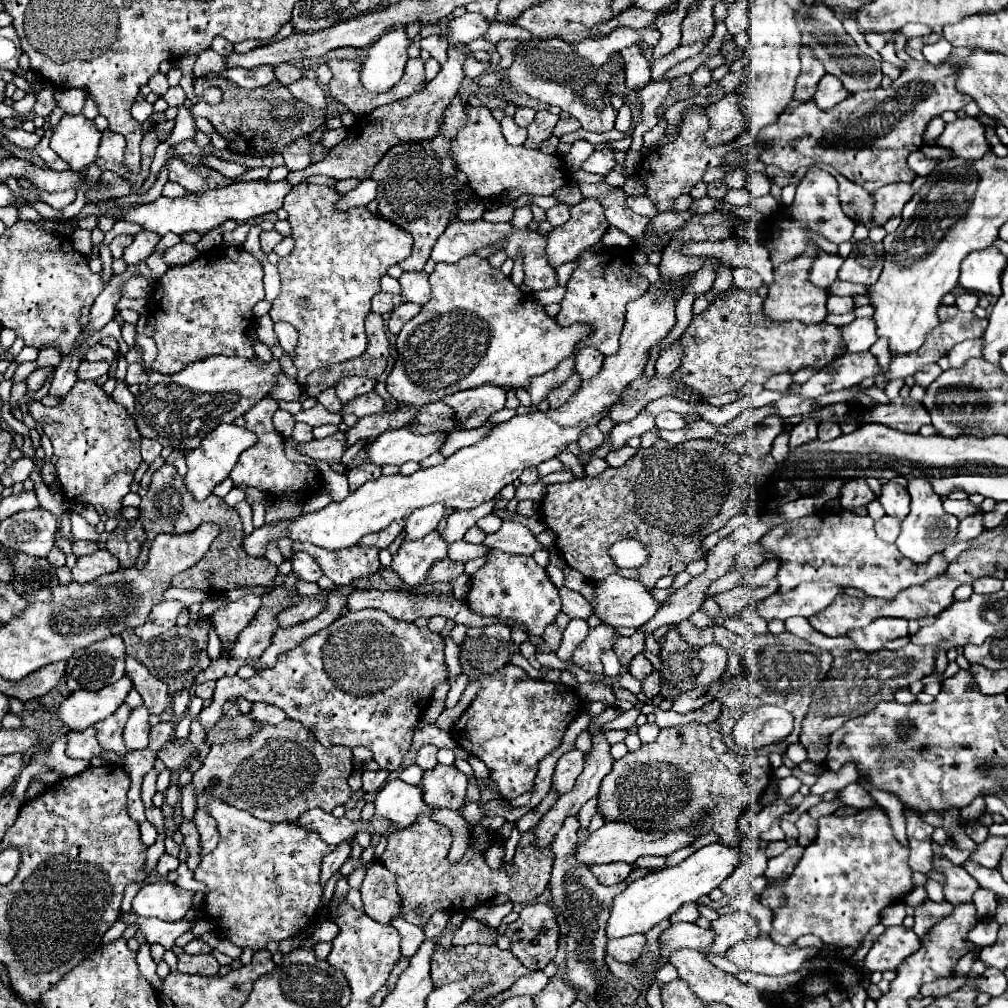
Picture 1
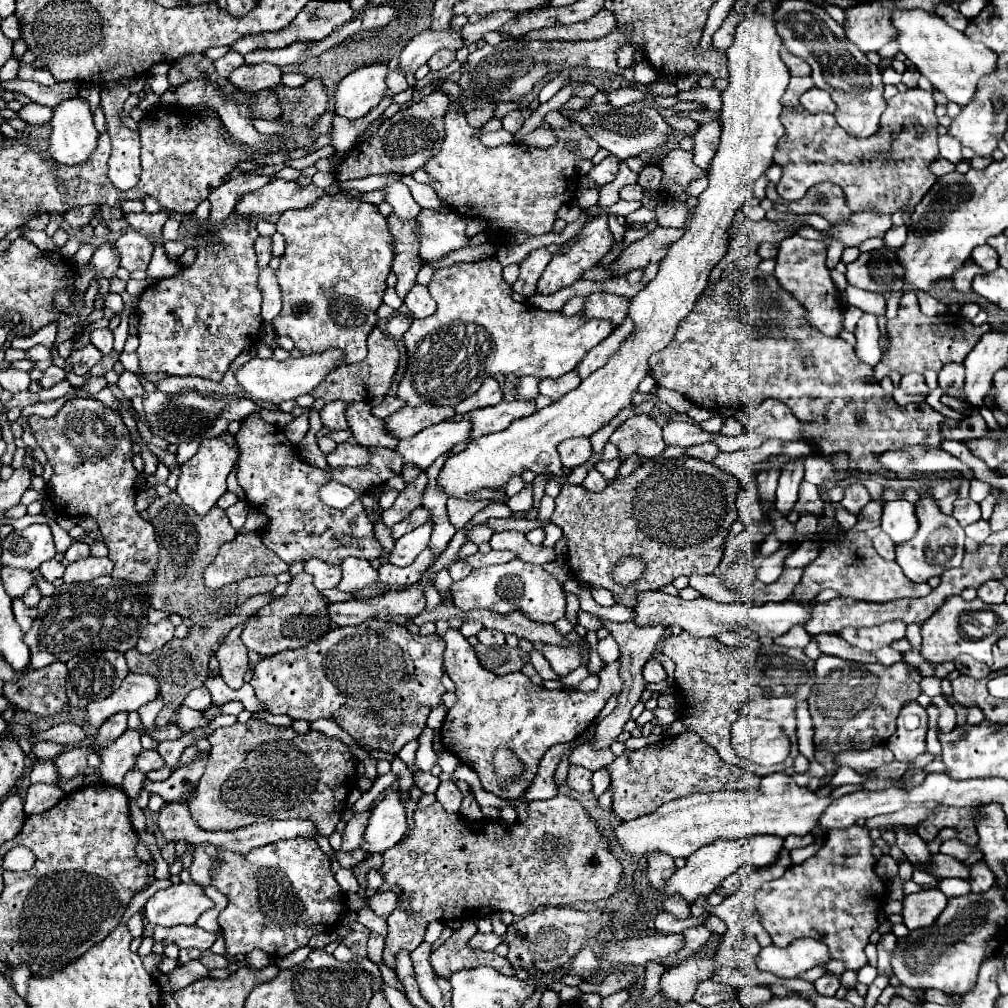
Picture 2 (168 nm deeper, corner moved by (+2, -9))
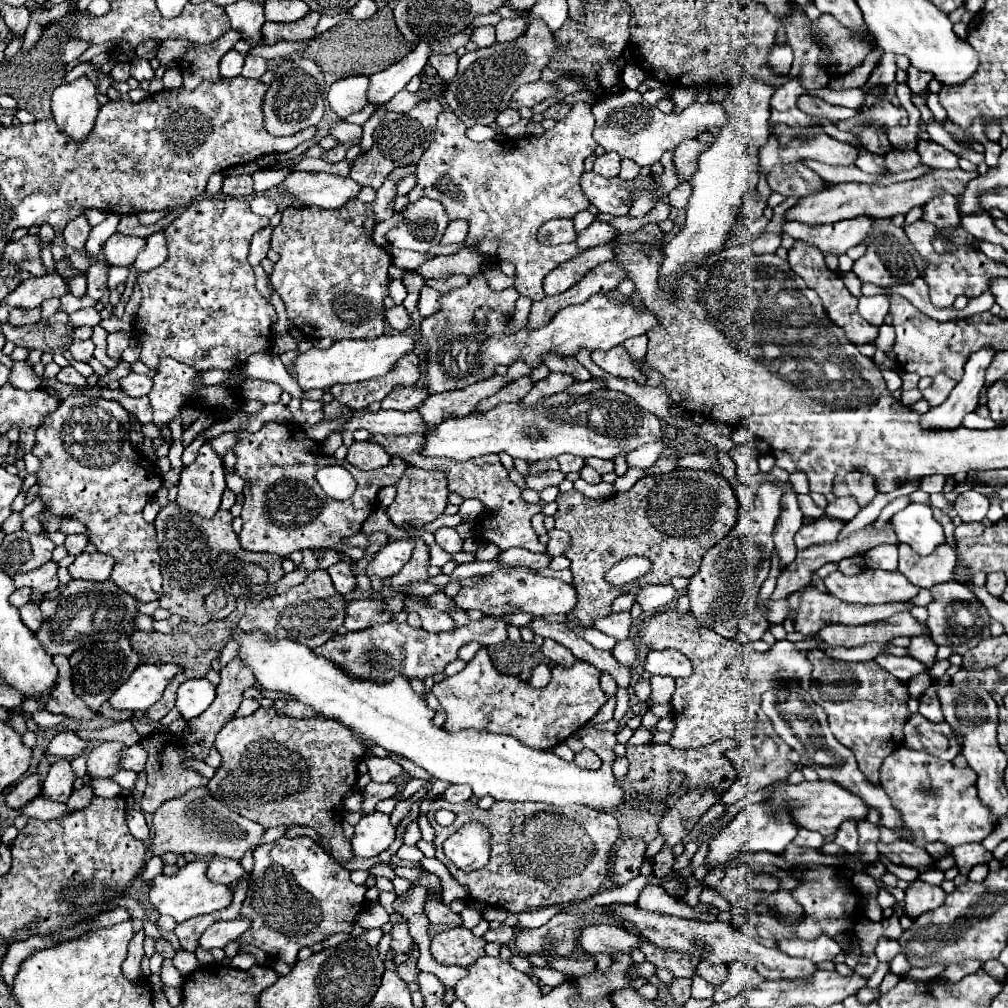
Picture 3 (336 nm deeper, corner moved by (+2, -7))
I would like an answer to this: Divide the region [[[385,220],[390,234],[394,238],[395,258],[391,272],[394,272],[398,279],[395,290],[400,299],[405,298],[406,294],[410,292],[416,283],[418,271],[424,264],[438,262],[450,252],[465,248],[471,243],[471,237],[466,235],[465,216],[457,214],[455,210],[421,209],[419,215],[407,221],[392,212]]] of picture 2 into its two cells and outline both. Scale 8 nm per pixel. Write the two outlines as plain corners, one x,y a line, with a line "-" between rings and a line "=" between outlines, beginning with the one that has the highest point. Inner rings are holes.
421,209
419,225
419,257
424,264
438,262
444,256
471,243
466,235
465,216
452,211
=
392,212
385,218
388,229
394,238
395,258
392,263
398,283
396,283
396,293
400,299
405,298
412,286
416,283
417,274
424,263
419,257
419,215
404,220

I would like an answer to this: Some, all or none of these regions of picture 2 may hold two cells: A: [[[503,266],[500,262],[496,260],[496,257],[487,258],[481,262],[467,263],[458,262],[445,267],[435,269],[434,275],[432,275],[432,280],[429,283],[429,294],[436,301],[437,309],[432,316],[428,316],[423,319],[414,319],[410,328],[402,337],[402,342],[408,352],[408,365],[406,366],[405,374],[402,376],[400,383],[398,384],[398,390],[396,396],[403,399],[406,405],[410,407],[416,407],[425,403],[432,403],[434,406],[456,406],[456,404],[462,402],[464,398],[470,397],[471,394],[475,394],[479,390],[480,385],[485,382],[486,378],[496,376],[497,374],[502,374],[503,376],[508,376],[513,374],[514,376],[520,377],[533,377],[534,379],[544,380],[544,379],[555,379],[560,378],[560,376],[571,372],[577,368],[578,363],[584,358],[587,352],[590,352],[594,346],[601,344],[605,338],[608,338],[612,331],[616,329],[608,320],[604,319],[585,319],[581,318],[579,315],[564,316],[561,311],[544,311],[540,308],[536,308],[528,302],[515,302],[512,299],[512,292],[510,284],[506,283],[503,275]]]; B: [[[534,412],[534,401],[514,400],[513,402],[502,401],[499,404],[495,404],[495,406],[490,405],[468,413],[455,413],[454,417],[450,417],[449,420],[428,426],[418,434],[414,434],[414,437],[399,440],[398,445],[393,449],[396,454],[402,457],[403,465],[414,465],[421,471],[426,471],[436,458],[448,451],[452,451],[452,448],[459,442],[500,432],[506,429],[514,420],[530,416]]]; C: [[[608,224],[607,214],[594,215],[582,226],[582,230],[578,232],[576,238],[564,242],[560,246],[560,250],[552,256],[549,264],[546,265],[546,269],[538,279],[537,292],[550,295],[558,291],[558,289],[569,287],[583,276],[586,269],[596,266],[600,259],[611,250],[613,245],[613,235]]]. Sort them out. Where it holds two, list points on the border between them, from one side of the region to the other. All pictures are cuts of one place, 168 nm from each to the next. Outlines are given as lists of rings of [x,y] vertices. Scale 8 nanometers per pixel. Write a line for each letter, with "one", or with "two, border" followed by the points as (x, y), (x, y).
A: one
B: two, border (448, 420), (466, 419), (471, 425), (468, 434), (470, 438)
C: one

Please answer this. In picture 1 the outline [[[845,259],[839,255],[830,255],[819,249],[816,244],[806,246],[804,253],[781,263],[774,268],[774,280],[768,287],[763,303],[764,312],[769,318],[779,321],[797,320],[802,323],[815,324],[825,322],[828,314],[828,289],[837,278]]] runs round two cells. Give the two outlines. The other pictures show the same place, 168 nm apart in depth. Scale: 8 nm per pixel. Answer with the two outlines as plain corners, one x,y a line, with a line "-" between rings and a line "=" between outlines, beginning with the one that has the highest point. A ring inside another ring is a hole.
816,244
808,245
804,253
774,268
774,280
768,287
768,293
763,303
764,312
769,318
777,322
787,320
797,320
807,324
825,322
829,315
827,310
829,295
824,287
812,284
810,277
813,262
816,260
819,250
=
819,250
810,273
811,283
828,289
837,278
844,261
845,259
839,257
838,254
830,255
825,251

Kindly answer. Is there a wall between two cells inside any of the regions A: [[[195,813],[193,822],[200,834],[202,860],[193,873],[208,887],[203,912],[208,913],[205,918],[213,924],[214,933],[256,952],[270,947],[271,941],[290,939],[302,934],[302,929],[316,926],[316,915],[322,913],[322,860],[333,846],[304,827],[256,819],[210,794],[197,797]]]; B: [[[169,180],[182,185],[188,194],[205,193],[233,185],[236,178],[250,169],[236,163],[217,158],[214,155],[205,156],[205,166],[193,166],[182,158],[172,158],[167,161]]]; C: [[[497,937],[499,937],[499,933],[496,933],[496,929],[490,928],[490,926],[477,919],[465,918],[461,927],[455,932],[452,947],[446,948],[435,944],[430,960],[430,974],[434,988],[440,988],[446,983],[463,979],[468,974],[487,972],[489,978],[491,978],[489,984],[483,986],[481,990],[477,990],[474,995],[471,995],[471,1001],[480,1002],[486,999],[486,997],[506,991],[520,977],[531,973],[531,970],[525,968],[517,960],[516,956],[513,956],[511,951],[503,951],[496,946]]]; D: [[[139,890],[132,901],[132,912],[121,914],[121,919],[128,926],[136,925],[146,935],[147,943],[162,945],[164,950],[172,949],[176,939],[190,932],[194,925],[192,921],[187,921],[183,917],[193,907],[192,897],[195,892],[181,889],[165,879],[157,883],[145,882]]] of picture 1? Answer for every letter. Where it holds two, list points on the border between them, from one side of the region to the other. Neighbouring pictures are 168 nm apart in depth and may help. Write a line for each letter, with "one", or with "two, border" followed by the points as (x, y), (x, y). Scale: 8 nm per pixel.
A: two, border (197, 807), (202, 806), (209, 812), (216, 823), (218, 832), (217, 844), (202, 856)
B: two, border (205, 166), (214, 168), (225, 176), (235, 179)
C: two, border (453, 944), (478, 943), (495, 945)
D: two, border (132, 912), (139, 916), (154, 916), (166, 921), (182, 919)

